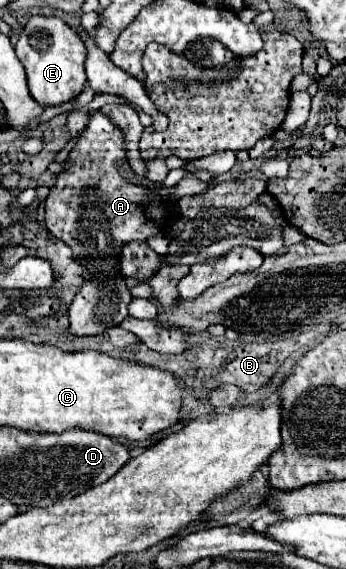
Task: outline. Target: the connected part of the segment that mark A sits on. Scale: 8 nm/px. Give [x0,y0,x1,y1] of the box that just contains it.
[44,111,178,337]

